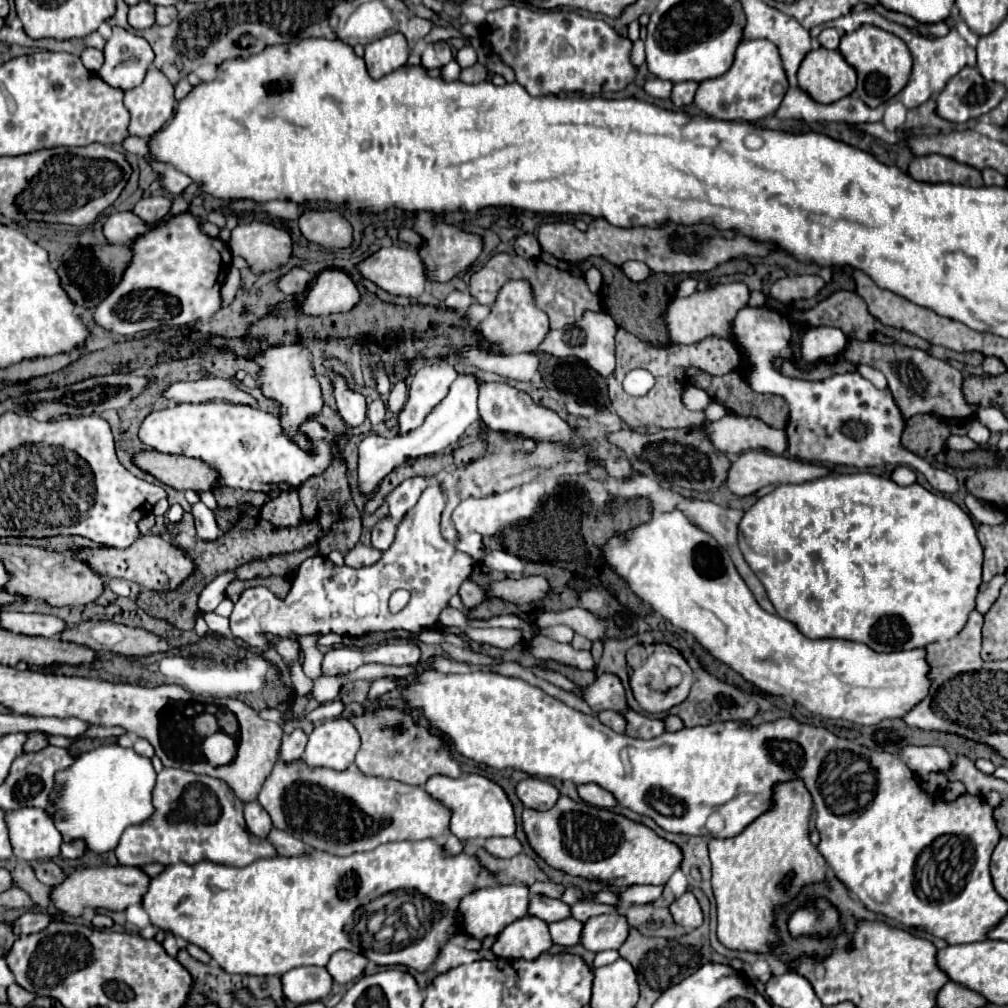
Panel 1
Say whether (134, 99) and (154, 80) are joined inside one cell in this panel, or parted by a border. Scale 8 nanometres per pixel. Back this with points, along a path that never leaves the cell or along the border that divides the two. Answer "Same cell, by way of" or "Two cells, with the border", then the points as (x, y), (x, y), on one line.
Same cell, by way of (146, 92)

